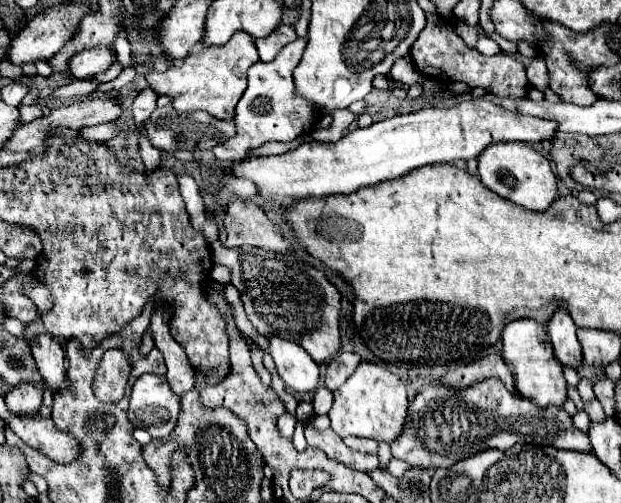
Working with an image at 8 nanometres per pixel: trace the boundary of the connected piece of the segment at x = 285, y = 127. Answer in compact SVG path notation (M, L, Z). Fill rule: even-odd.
M298 38L286 45L269 63L255 63L247 73L247 89L237 103L237 137L229 139L221 147L215 147L213 153L217 159L243 161L249 149L261 147L267 141L293 141L307 131L313 131L315 121L321 117L317 107L309 107L309 101L303 99L293 85L293 69L299 65L307 39Z

